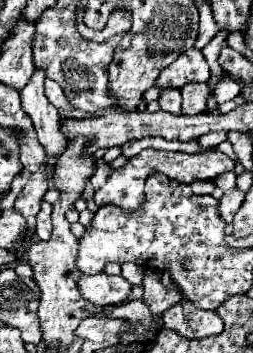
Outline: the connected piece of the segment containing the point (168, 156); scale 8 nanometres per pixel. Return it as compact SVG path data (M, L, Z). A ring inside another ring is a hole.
M142 150L138 156L130 158L122 168L112 170L106 184L94 194L94 202L102 204L116 204L122 210L130 212L142 206L144 202L144 184L148 174L166 174L170 180L178 180L182 184L190 184L194 180L214 180L224 172L234 170L234 162L222 154L220 150L206 150L204 154L182 154L182 152L164 152L164 150Z

